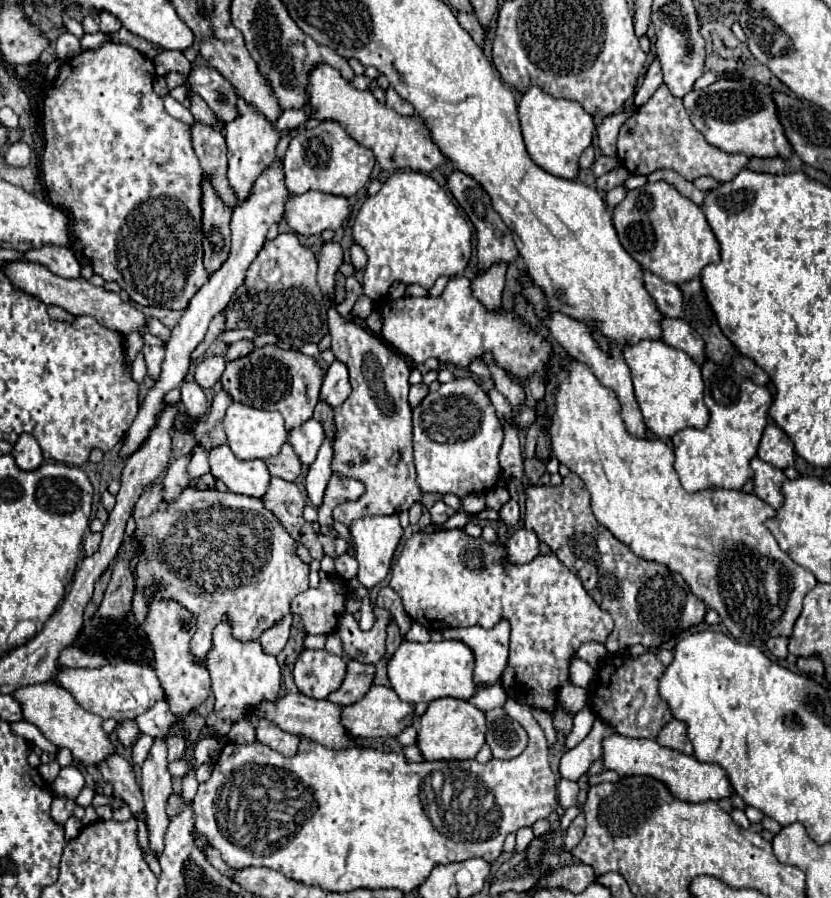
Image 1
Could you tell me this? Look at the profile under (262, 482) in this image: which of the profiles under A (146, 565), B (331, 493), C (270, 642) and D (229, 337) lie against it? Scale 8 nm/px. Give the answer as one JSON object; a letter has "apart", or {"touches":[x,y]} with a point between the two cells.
{"A":{"touches":[244,494]},"B":"apart","C":"apart","D":"apart"}

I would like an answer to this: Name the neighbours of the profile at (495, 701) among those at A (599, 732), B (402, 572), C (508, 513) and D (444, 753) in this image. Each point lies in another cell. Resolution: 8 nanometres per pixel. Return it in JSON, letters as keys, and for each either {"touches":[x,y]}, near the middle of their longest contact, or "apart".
{"A":"apart","B":{"touches":[503,689]},"C":"apart","D":{"touches":[477,707]}}

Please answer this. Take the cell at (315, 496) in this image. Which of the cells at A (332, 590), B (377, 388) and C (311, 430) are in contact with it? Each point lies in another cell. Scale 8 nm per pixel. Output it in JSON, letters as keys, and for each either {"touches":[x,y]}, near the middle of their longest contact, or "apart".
{"A":"apart","B":{"touches":[332,456]},"C":{"touches":[317,451]}}

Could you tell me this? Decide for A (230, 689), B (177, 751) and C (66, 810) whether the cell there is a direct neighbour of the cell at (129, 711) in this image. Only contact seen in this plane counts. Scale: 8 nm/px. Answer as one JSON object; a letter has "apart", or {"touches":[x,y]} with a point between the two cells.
{"A":"apart","B":"apart","C":"apart"}

